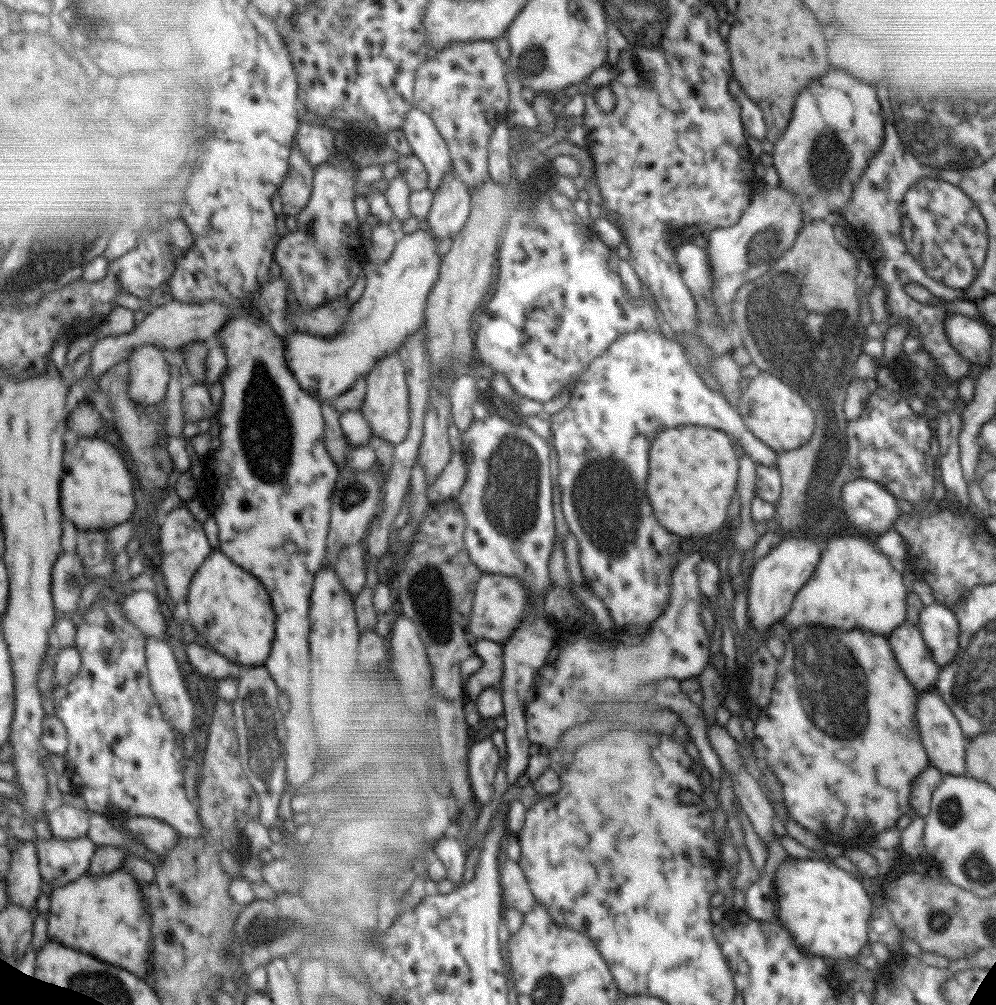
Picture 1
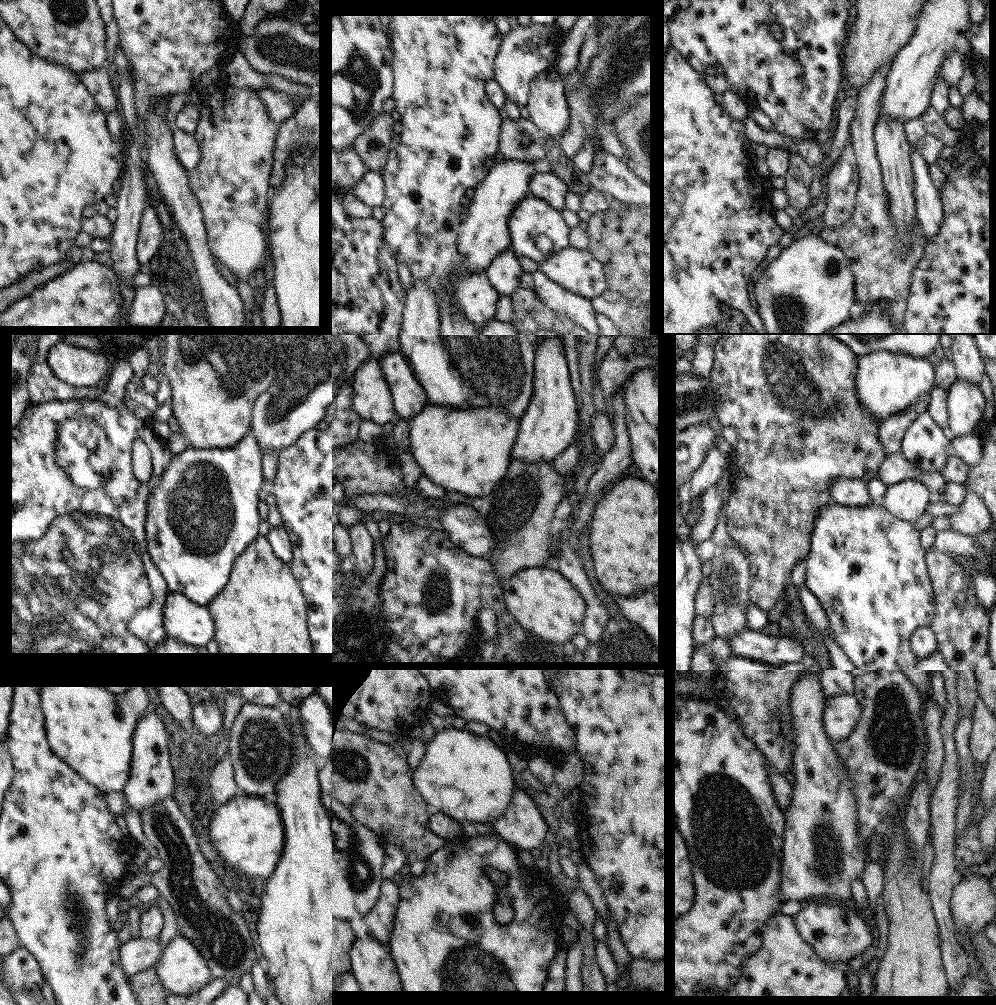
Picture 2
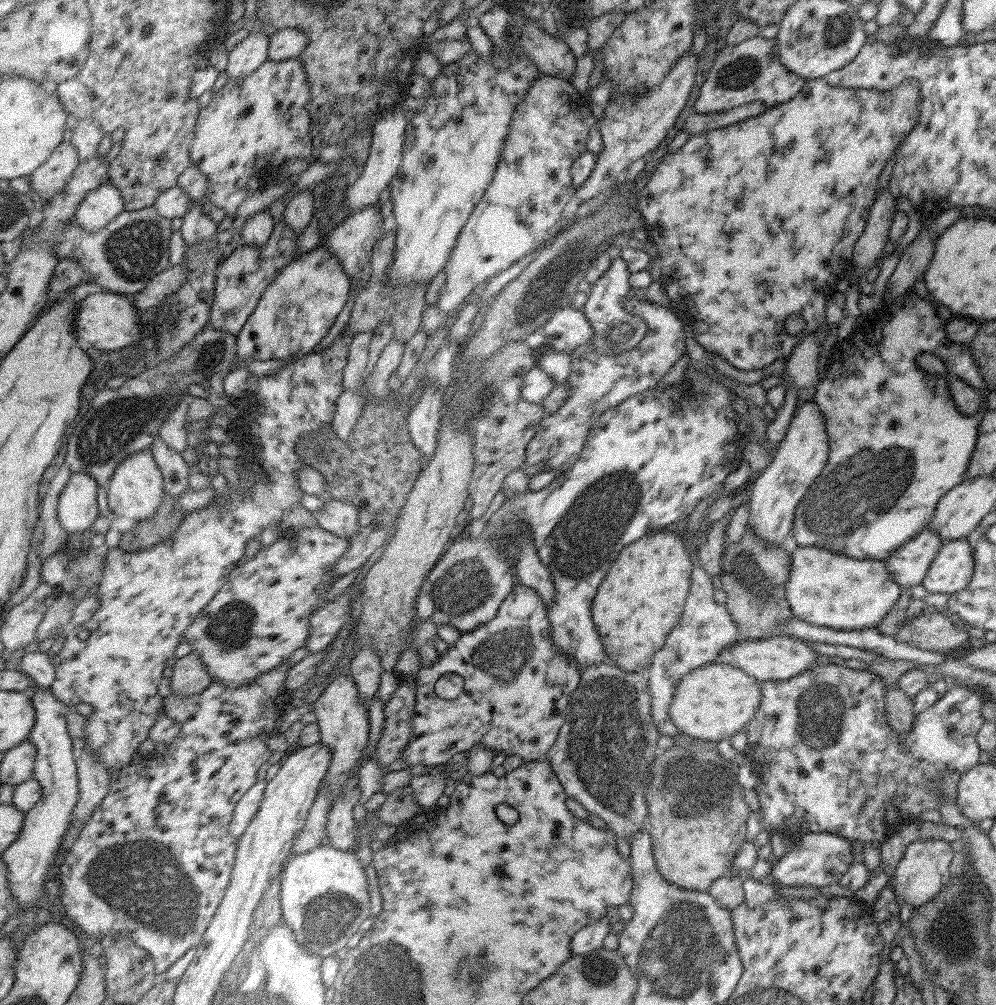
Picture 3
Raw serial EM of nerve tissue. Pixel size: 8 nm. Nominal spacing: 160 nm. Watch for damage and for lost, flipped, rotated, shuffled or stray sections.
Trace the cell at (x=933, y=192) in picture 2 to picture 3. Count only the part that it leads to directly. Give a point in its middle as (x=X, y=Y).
(x=245, y=810)

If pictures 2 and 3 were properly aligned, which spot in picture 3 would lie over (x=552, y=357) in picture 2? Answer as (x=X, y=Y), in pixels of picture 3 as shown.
(x=796, y=463)

